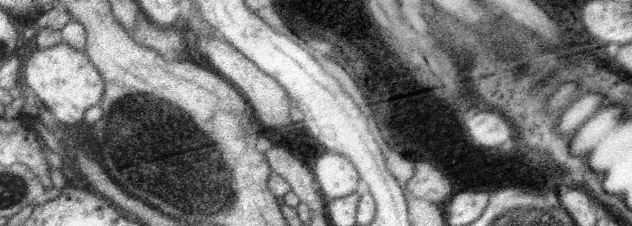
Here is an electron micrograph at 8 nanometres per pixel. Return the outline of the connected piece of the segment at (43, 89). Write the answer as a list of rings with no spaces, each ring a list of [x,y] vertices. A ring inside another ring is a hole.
[[[56,43],[46,49],[32,47],[30,55],[26,57],[26,65],[22,67],[22,87],[24,91],[32,91],[36,95],[36,101],[44,105],[46,111],[60,123],[64,123],[68,129],[70,125],[84,119],[84,113],[92,107],[98,107],[102,103],[104,95],[104,79],[96,71],[94,63],[90,63],[88,55],[82,51],[76,51],[74,47],[68,47],[66,43]]]

